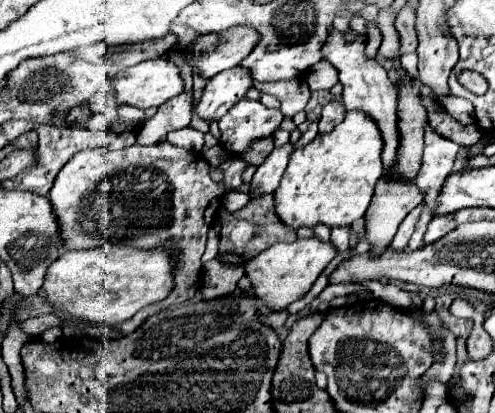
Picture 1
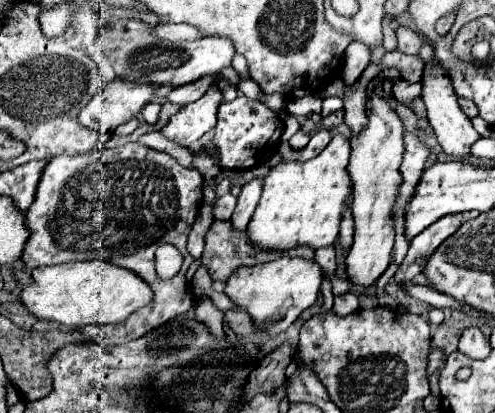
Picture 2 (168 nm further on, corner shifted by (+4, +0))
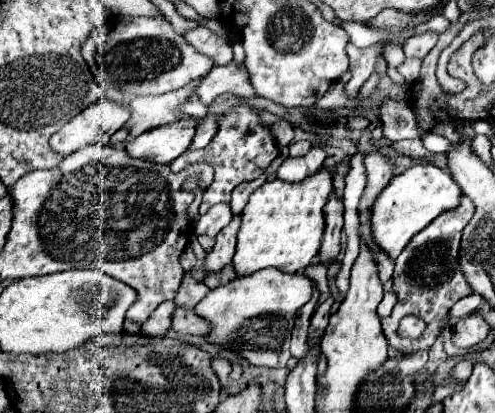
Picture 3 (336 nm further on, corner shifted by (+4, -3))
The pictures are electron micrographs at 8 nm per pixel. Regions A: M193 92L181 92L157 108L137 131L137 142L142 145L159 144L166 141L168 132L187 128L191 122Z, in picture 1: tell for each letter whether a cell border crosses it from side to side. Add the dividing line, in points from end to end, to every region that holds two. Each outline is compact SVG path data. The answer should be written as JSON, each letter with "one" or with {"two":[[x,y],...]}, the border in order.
{"A":"one"}

